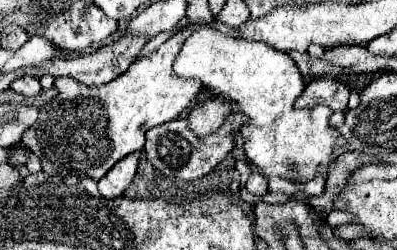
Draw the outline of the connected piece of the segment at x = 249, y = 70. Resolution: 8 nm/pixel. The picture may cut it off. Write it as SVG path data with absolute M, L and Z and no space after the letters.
M202 27L194 31L188 41L184 43L180 55L174 61L174 73L184 79L198 79L206 89L210 89L214 95L230 101L234 107L238 107L246 115L246 123L242 125L240 133L246 139L244 151L252 165L256 165L264 177L290 177L294 175L296 181L310 181L316 175L328 177L330 165L336 161L336 143L342 151L346 151L346 141L338 135L338 131L330 125L332 109L294 109L296 91L304 91L302 75L296 67L296 63L290 59L288 53L270 49L270 45L260 41L244 41L234 39L224 33L220 33L214 27Z

